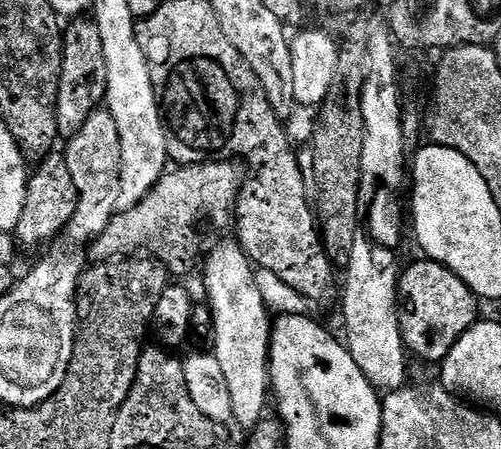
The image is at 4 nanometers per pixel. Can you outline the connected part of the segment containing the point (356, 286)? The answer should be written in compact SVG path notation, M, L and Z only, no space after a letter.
M361 233L354 241L354 249L350 251L350 261L346 268L348 276L342 279L344 331L348 334L346 346L354 361L358 361L358 369L362 369L364 376L380 393L399 391L409 382L409 356L400 328L398 306L402 263L396 258L397 252L382 249L382 245Z

